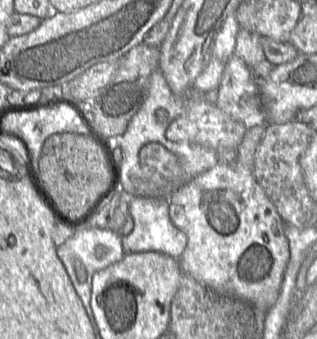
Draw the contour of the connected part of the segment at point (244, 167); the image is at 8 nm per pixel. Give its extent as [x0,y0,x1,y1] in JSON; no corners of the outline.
[168,127,290,311]

